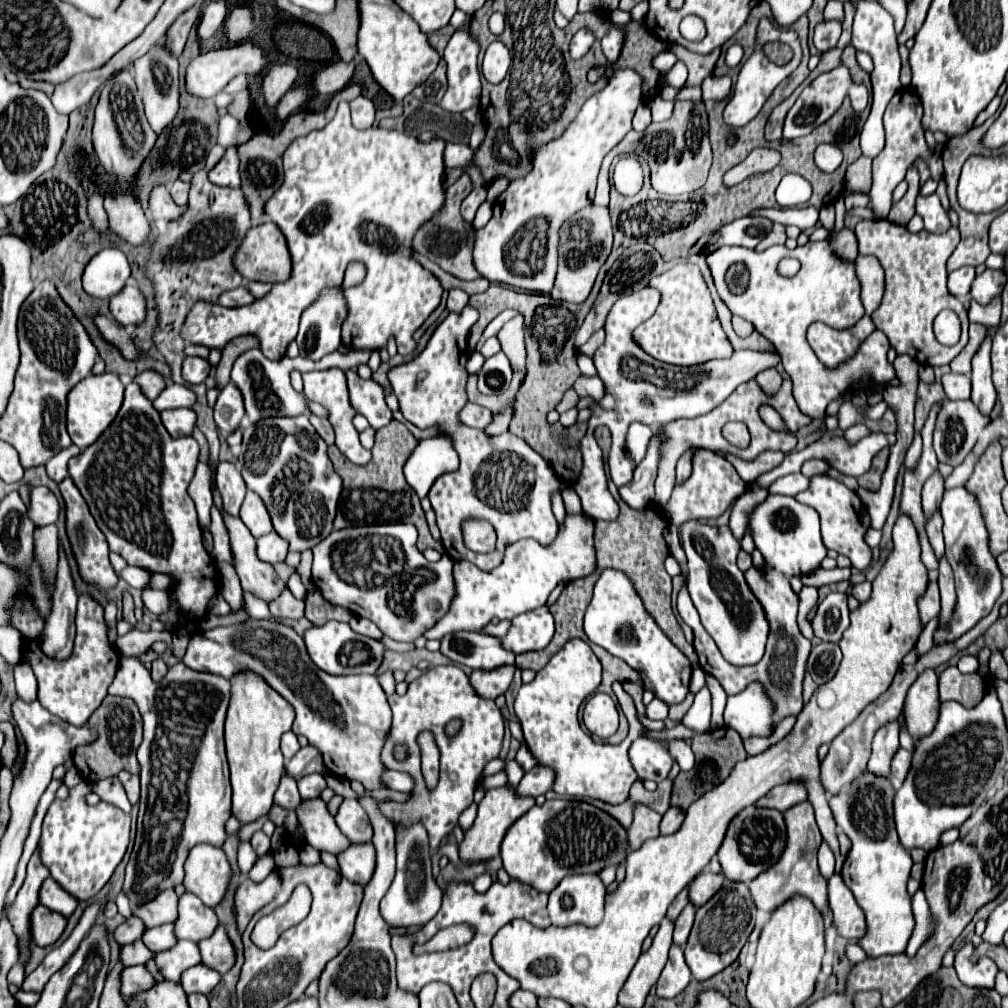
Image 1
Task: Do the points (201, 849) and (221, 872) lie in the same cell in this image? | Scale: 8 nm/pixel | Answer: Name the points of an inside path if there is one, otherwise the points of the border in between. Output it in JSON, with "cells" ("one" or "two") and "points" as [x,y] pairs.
{"cells":"one","points":[[219,872]]}

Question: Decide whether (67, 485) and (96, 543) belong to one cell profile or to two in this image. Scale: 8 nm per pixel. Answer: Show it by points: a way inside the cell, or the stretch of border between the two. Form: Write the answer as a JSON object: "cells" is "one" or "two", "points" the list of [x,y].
{"cells":"one","points":[[86,516]]}

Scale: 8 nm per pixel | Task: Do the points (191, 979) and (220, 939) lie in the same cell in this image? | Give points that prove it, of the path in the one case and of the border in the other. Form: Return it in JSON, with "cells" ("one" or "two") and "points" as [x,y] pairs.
{"cells":"two","points":[[201,963],[206,964],[207,967],[213,968],[222,976]]}

